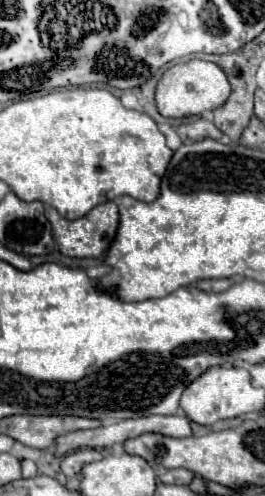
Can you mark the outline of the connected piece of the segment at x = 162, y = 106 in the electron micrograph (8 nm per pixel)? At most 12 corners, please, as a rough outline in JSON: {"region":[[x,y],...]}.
{"region":[[217,64],[165,70],[155,102],[167,118],[199,116],[227,100]]}

